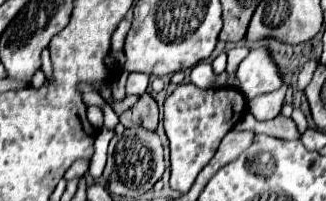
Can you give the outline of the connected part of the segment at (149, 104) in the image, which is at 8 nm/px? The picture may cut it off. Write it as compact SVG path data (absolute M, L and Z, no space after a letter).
M143 92L137 104L119 116L119 122L125 128L129 128L131 124L145 124L149 130L155 130L159 123L158 104L147 92Z

